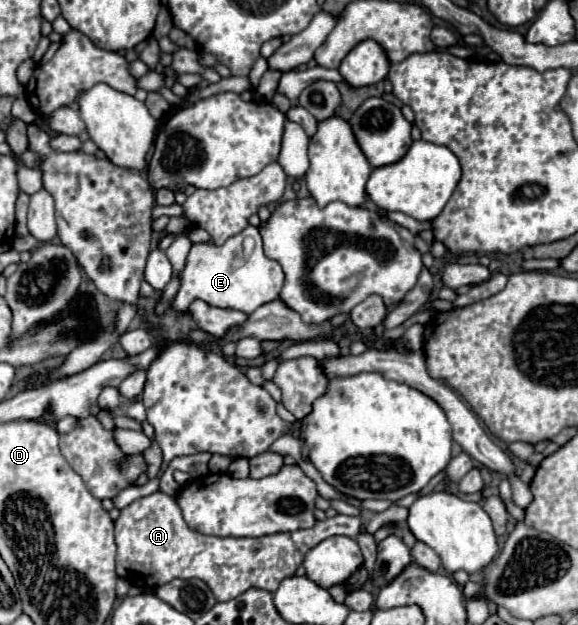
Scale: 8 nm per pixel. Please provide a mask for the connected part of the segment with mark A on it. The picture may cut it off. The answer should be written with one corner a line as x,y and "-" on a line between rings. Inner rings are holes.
156,491
124,507
120,511
120,517
116,519
116,545
118,545
116,573
128,583
138,585
142,589
156,589
172,579
196,577
202,579
212,589
218,601
230,601
248,591
250,587
274,593
284,577
296,573
298,565
302,563
302,559
310,549
314,549
322,539
334,535
348,535
354,541
358,541
364,555
364,567
368,575
374,577
376,541
374,535
362,531
360,517
336,515
332,519
318,521
310,529
298,529
294,533
274,533
256,539
212,537
190,529
182,519
182,511
176,499
162,491
-
282,553
284,553
284,567
278,567

